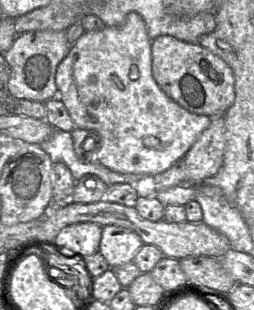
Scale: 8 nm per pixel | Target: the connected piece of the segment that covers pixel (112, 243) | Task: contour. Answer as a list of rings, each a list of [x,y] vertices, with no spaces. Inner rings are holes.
[[[119,225],[103,226],[99,253],[106,259],[109,269],[133,262],[142,246],[141,237],[132,229]]]

